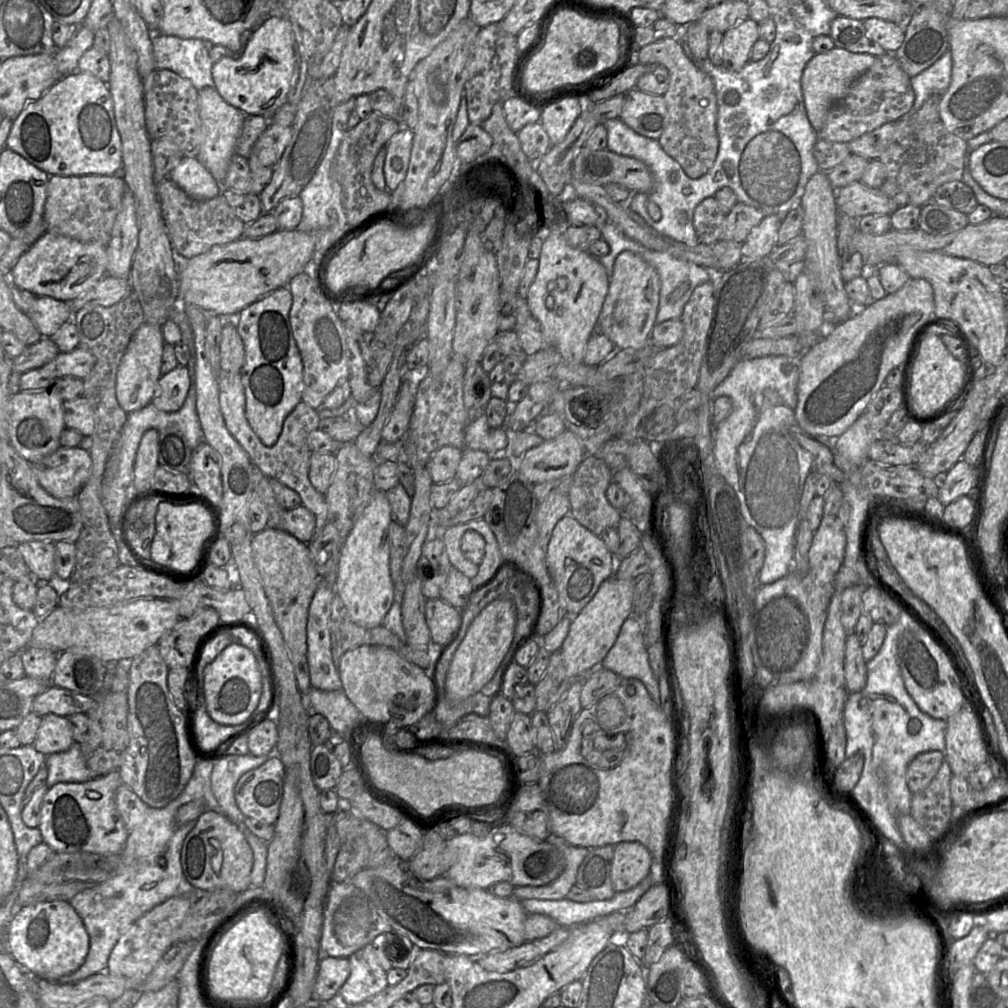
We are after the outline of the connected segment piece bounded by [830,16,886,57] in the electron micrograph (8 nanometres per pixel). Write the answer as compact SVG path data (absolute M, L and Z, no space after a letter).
M837 16L831 23L830 36L836 47L853 53L867 53L875 57L886 54L884 48L866 36L861 20Z

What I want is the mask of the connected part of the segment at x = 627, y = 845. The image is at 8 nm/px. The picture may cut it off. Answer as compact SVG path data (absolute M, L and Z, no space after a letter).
M623 841L615 845L611 866L611 881L615 892L627 891L645 879L652 855L640 842Z

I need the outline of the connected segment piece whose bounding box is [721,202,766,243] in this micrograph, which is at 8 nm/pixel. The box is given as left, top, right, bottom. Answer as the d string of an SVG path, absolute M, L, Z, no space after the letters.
M737 202L727 214L721 240L745 242L751 230L765 217L764 213L752 206Z

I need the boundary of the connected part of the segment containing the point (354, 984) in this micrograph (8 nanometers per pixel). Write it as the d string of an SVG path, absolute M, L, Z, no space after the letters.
M372 943L348 957L350 974L338 992L339 1004L353 1007L375 996L389 984Z

